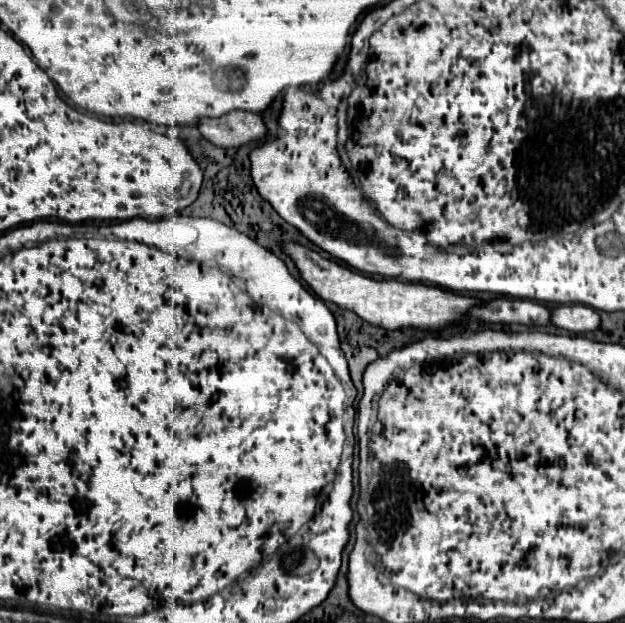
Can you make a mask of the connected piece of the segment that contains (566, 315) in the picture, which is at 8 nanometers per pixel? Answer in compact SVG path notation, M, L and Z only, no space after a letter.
M573 304L573 306L557 306L557 308L553 308L553 324L557 328L567 330L567 332L579 334L579 332L597 330L601 326L601 318L593 308Z

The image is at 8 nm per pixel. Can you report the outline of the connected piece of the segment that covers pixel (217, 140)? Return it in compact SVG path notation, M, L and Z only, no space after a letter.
M229 112L217 120L201 120L199 130L219 148L239 148L267 136L263 118L251 112Z

